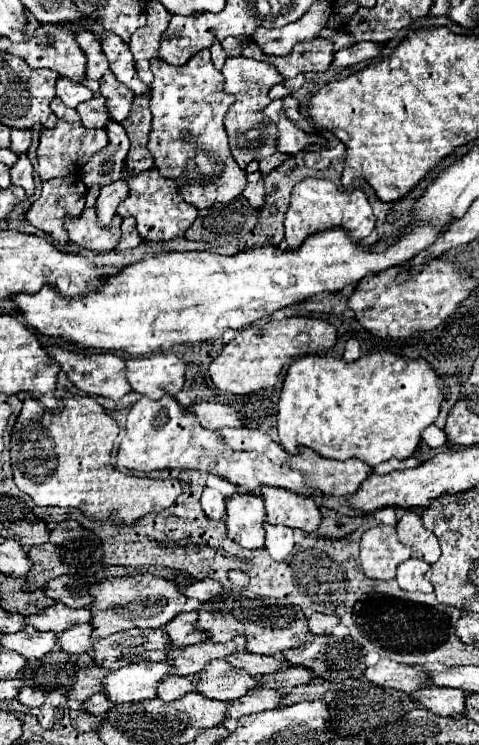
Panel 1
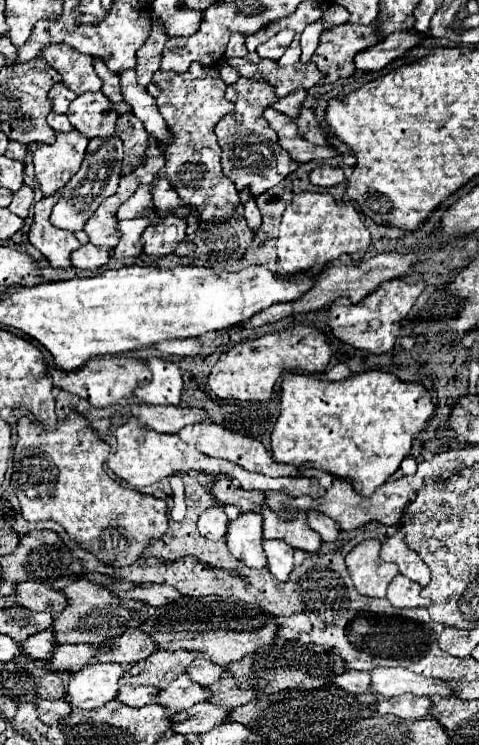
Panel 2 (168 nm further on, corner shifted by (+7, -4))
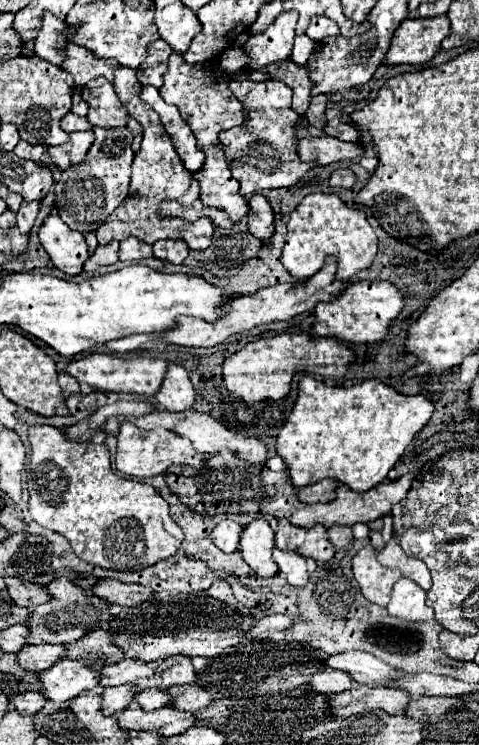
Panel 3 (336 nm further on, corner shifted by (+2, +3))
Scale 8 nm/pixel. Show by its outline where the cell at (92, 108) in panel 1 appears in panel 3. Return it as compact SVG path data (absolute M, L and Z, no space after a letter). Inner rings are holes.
M94 78L82 88L82 98L88 104L88 122L92 126L114 128L126 126L128 112L120 102L114 86L106 78Z

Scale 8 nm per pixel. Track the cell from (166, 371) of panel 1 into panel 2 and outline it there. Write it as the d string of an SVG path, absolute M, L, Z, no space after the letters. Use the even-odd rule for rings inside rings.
M147 359L147 367L153 373L153 381L135 389L135 397L151 405L179 405L181 401L181 369L177 363L163 359Z

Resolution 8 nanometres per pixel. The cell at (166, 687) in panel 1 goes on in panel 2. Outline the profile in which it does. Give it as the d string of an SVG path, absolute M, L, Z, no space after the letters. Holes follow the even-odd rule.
M123 685L119 689L119 695L117 695L117 701L129 705L129 707L143 707L147 703L151 703L155 699L159 691L155 687L133 687L133 685Z

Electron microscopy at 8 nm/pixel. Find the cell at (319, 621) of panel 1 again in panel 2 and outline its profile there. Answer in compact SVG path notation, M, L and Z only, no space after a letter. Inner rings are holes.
M305 613L277 619L277 623L279 623L279 637L285 637L285 639L297 639L301 633L311 631L311 621Z

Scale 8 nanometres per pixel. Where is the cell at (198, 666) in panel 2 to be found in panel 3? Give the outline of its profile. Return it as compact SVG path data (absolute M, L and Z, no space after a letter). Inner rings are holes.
M172 656L168 660L160 660L154 664L154 676L138 680L136 686L140 690L146 688L168 688L176 684L190 684L196 678L196 670L192 666L192 658L188 656Z

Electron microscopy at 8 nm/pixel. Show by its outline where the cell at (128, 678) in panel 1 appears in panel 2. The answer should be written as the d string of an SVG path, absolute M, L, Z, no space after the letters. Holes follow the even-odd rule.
M87 663L87 667L71 673L71 679L65 687L65 701L71 707L85 711L97 709L107 701L115 699L119 691L119 679L131 665L119 663Z

